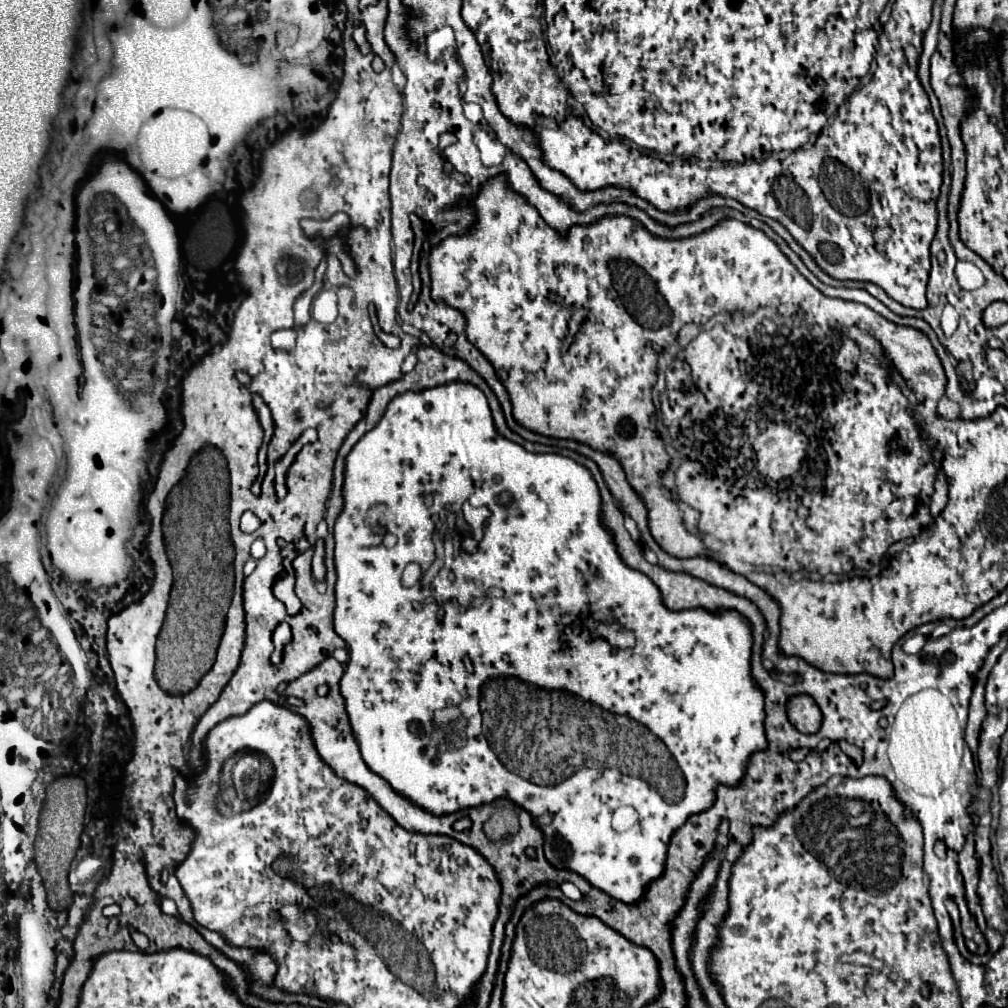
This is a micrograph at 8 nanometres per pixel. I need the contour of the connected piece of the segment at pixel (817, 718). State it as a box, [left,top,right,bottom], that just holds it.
[787,695,821,733]

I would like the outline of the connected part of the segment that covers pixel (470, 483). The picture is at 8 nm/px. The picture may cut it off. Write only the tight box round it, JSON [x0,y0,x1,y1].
[335,383,767,903]

